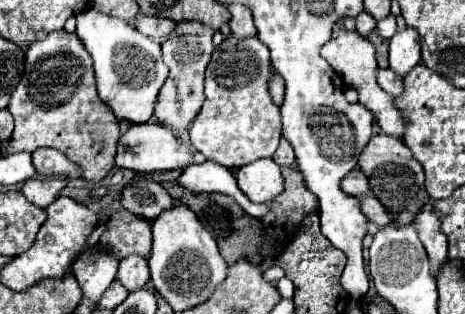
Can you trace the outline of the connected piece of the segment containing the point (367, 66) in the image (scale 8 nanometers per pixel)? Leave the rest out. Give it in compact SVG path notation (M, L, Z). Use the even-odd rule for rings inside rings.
M343 29L343 33L339 33L339 37L331 39L331 41L321 49L321 57L327 59L327 63L341 75L341 79L359 93L359 103L361 103L363 107L367 107L367 109L375 115L379 127L381 127L385 133L389 133L389 135L393 135L393 137L399 137L399 139L405 135L405 119L403 119L401 111L395 107L393 95L385 93L385 91L379 87L379 83L377 83L377 75L375 75L375 71L377 71L375 47L369 43L367 37L361 37L357 31L345 31L345 29Z

